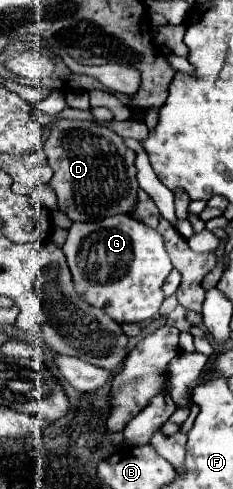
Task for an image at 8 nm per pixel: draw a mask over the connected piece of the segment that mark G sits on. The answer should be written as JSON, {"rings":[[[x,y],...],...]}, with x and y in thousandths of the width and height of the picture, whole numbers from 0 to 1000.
{"rings":[[[494,438],[442,454],[322,454],[296,466],[270,515],[330,593],[365,593],[373,618],[433,626],[502,658],[579,663],[682,642],[682,626],[708,613],[691,589],[742,544],[674,470],[545,438]]]}

